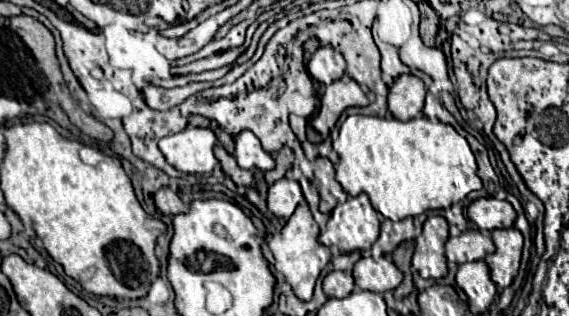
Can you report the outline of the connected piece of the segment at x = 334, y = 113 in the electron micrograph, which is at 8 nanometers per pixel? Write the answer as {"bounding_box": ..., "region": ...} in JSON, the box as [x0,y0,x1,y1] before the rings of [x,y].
{"bounding_box":[311,80,369,136],"region":[[[335,80],[325,88],[325,94],[321,98],[321,108],[313,116],[311,126],[323,136],[329,136],[329,130],[339,120],[341,112],[349,106],[367,106],[369,98],[361,90],[361,86],[355,80]]]}

